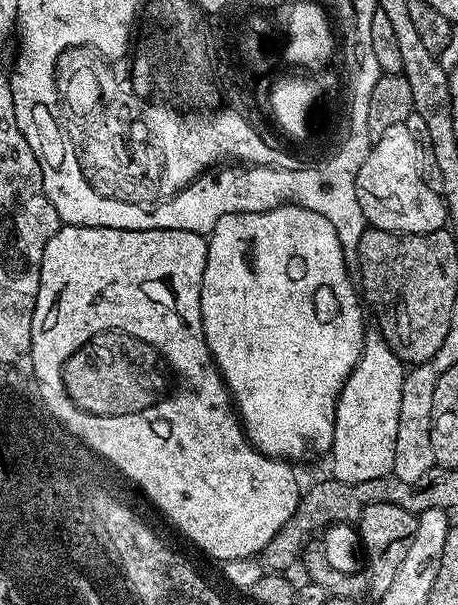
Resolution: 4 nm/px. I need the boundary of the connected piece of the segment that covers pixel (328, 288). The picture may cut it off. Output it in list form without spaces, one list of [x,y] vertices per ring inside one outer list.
[[[282,202],[277,208],[269,212],[231,212],[212,227],[207,237],[208,253],[206,266],[202,270],[202,298],[200,299],[200,313],[202,314],[202,330],[206,338],[206,346],[212,351],[212,360],[220,372],[223,383],[228,385],[230,399],[236,406],[244,434],[248,441],[259,452],[267,456],[274,456],[277,460],[308,460],[311,456],[320,456],[329,451],[334,438],[334,418],[336,417],[336,403],[340,397],[342,386],[346,378],[356,368],[358,358],[364,349],[364,316],[366,308],[358,295],[357,285],[348,277],[348,264],[344,261],[346,249],[338,242],[338,234],[322,214],[314,214],[312,208],[303,208],[297,204]]]

